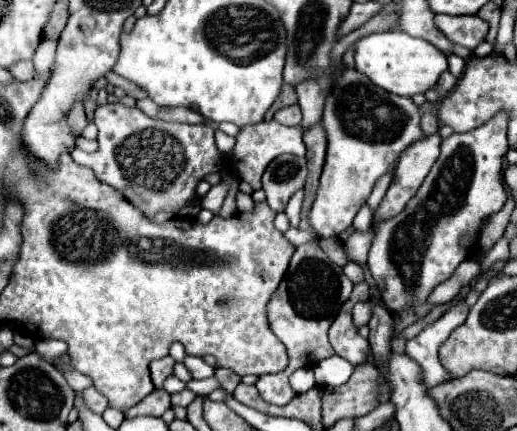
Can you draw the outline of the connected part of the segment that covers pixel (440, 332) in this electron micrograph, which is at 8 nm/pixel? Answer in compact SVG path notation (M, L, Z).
M465 302L453 306L449 312L445 312L439 320L435 320L433 324L429 324L427 328L423 328L415 338L407 340L407 354L419 362L421 370L423 370L423 380L429 388L451 380L449 372L445 368L441 368L439 358L437 358L437 348L439 344L443 344L443 340L447 340L447 336L465 322L467 318L467 306Z

